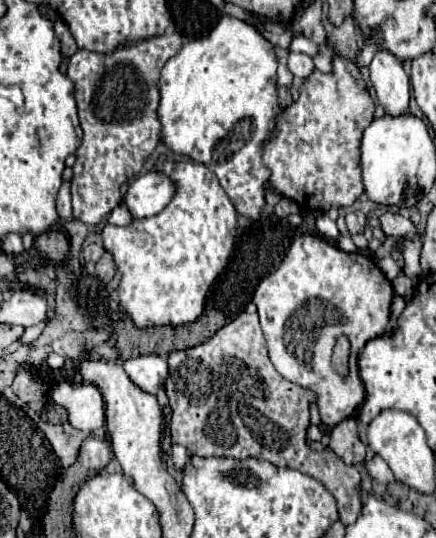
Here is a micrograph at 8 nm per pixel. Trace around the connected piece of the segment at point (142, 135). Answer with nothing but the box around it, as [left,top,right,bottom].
[67,30,183,224]

